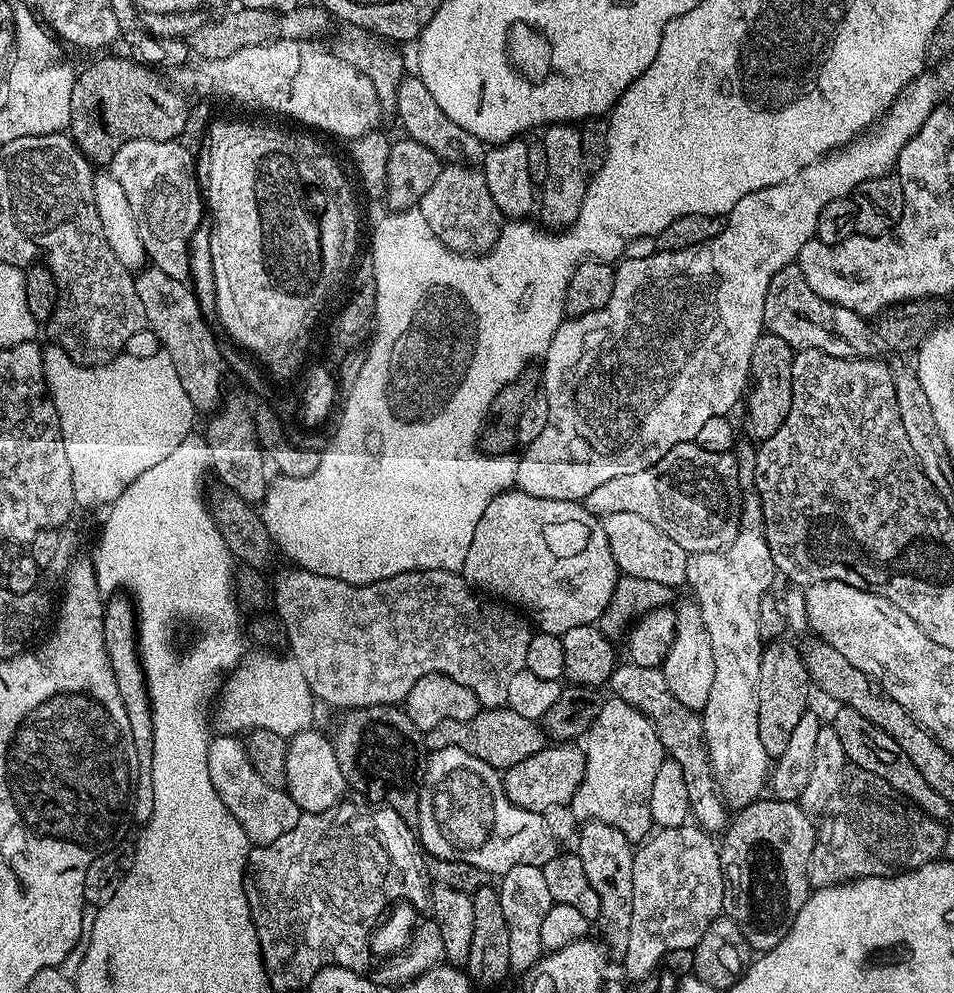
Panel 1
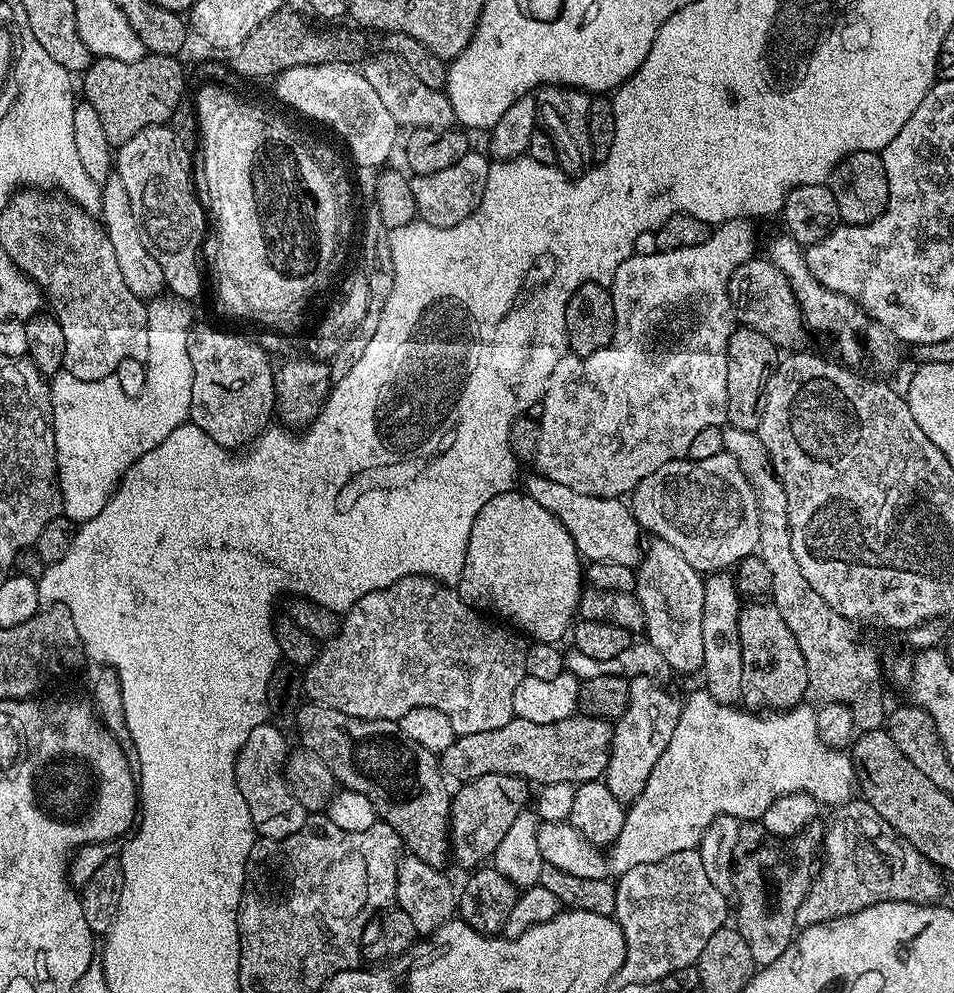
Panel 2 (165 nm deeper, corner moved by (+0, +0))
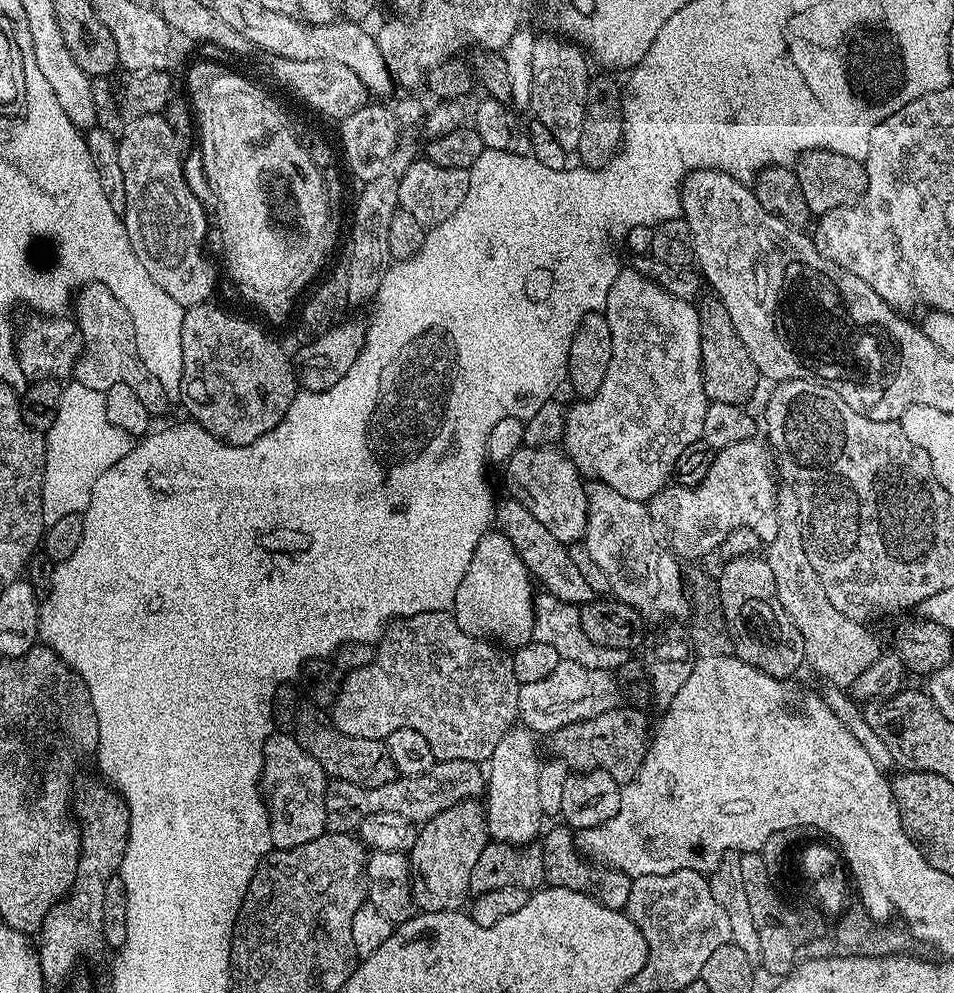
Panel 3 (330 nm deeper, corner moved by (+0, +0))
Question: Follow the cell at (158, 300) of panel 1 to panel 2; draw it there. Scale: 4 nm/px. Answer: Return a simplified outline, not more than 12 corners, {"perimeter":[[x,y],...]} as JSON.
{"perimeter":[[115,174],[100,190],[99,223],[131,292],[150,300],[165,278]]}

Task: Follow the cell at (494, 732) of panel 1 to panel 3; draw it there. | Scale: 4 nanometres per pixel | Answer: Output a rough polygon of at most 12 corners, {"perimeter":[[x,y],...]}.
{"perimeter":[[617,706],[551,733],[569,769],[628,784],[648,753],[640,706]]}

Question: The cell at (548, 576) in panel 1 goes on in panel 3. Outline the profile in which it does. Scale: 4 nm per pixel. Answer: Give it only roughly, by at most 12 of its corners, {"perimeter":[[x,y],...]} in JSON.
{"perimeter":[[489,530],[451,616],[508,650],[532,641],[534,581]]}

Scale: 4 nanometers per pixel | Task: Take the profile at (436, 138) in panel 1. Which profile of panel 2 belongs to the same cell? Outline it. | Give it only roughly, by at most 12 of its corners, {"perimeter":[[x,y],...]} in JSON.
{"perimeter":[[395,55],[363,65],[397,126],[448,130],[454,106]]}

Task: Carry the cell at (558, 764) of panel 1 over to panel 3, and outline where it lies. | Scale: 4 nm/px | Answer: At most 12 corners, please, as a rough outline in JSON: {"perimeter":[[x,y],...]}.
{"perimeter":[[463,800],[423,821],[410,853],[415,907],[463,909],[489,843]]}

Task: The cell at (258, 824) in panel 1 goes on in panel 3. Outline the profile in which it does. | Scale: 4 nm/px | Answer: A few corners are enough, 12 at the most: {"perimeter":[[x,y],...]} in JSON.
{"perimeter":[[295,735],[264,744],[273,849],[324,835],[329,779]]}

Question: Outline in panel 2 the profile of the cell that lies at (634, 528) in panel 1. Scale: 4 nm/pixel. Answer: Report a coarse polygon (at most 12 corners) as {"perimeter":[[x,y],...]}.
{"perimeter":[[532,474],[526,491],[585,561],[635,569],[642,529],[623,499]]}

